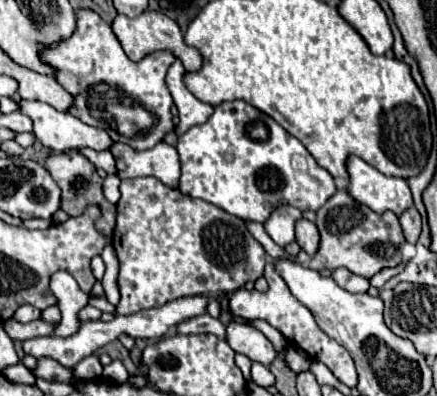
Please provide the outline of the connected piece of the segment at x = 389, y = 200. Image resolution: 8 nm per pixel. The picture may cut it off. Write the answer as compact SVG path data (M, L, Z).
M355 155L349 157L347 171L349 171L347 191L355 201L369 205L373 211L383 213L389 209L395 215L401 215L403 211L413 207L411 189L405 179L387 177Z

